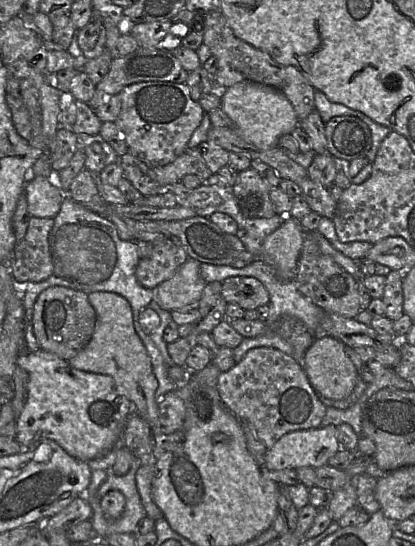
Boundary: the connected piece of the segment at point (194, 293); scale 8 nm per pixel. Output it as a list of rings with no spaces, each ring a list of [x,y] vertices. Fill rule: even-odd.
[[[188,259],[173,277],[164,281],[155,290],[155,301],[169,312],[196,307],[206,282],[200,274],[202,263]]]

